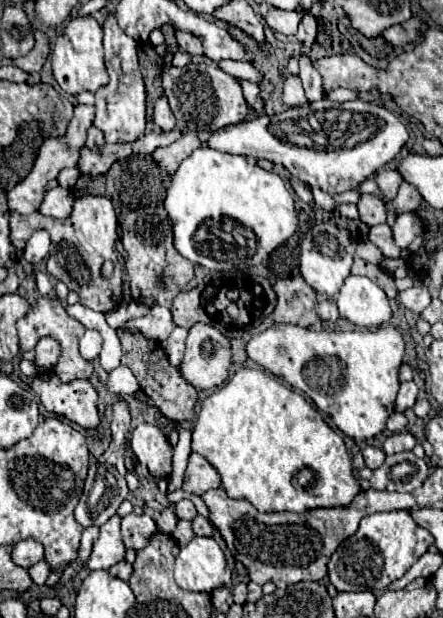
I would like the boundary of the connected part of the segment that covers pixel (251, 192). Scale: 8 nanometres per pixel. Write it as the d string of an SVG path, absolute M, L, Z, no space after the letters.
M211 147L193 151L177 169L165 197L165 211L173 223L173 245L193 265L203 265L211 271L233 271L259 265L269 253L285 243L297 229L297 213L293 195L283 179L275 173L261 169L255 159L243 155L221 153Z

